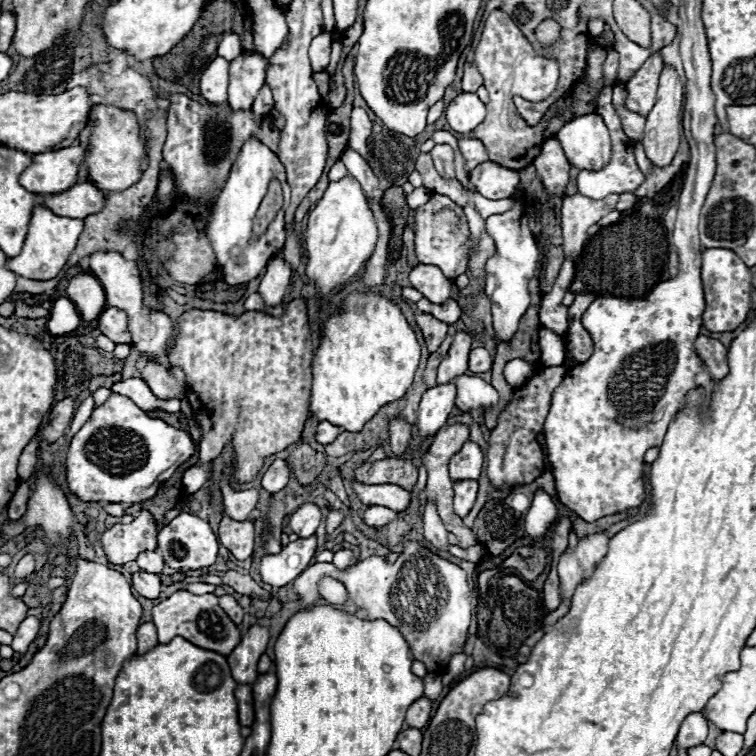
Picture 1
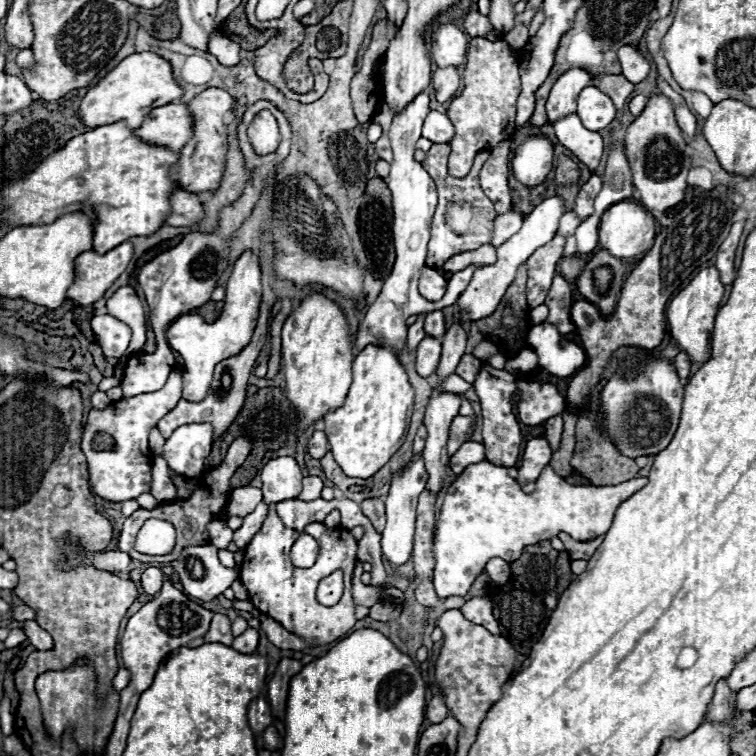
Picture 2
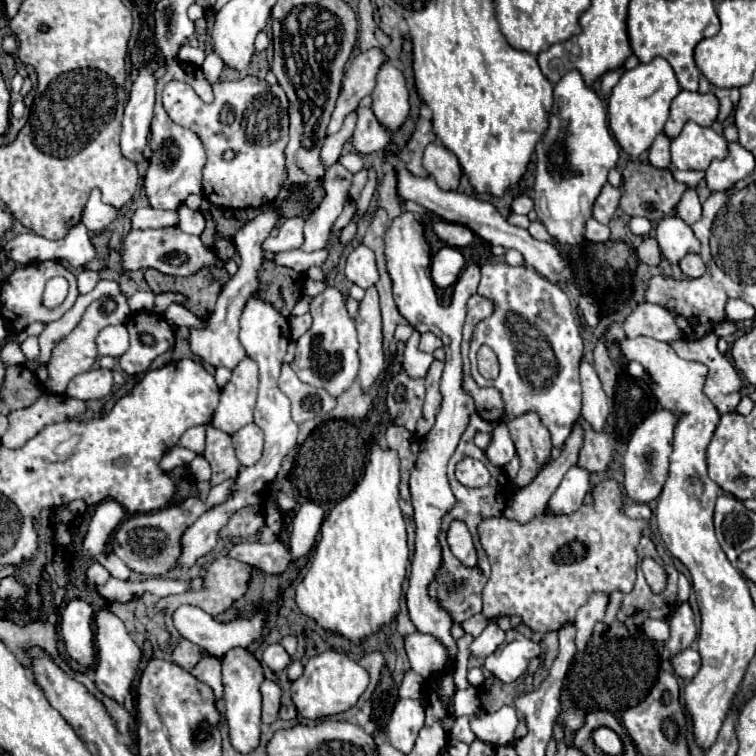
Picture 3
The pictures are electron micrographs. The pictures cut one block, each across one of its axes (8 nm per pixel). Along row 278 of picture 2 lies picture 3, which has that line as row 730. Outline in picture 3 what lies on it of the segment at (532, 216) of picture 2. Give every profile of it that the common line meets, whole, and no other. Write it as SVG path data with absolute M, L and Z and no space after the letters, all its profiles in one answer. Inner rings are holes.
M510 706L500 708L498 712L484 712L470 720L470 728L478 740L490 742L494 746L504 746L514 740L514 728L518 724L516 710Z

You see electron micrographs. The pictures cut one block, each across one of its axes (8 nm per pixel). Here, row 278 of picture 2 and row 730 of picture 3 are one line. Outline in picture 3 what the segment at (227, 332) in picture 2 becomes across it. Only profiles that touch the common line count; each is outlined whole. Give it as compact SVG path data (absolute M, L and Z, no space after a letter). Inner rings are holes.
M232 648L222 658L222 684L226 702L226 722L230 732L230 742L242 754L250 754L260 744L260 684L264 682L264 666L244 648Z

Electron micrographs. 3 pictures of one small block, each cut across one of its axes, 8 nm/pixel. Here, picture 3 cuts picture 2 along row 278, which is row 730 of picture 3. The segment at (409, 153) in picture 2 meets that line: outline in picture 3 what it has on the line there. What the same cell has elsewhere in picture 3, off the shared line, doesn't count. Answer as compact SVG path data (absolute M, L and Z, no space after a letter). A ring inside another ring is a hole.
M399 699L386 724L386 736L394 748L410 754L415 740L425 722L426 701ZM462 716L462 718L458 718L458 720L454 722L454 726L452 726L450 736L456 738L456 740L460 740L460 742L466 742L466 744L474 742L476 736L474 736L472 730L470 730L470 718L472 718L472 716Z

